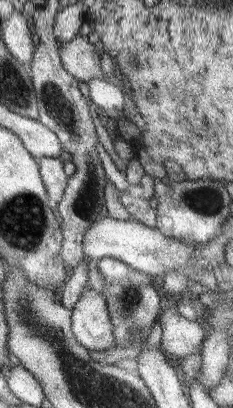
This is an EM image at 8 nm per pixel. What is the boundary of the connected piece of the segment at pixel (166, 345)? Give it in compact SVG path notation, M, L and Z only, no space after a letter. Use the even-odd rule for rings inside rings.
M165 298L164 303L156 317L161 328L161 342L159 349L166 358L181 359L195 353L200 349L206 336L206 331L195 320L187 320L176 312L175 299Z

